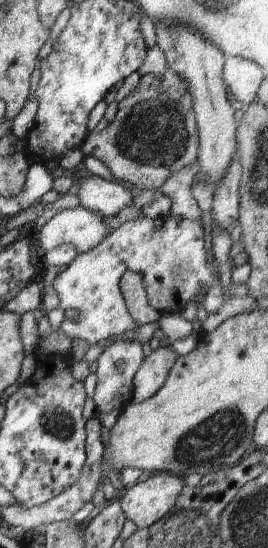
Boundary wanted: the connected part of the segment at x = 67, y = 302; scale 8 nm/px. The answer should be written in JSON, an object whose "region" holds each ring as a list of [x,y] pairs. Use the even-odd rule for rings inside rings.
{"region":[[[169,215],[127,221],[109,233],[95,249],[78,253],[67,269],[58,274],[52,286],[60,299],[59,307],[77,314],[77,335],[91,346],[137,327],[119,287],[126,271],[141,275],[149,305],[162,314],[180,314],[191,301],[201,306],[203,292],[206,296],[221,273],[218,263],[207,253],[204,239],[201,220]]]}

